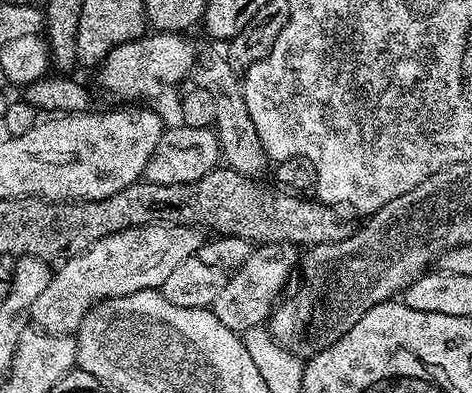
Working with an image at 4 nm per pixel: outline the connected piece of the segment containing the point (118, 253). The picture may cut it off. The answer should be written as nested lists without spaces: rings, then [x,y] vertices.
[[[153,223],[143,227],[129,227],[120,233],[112,233],[96,245],[92,245],[84,253],[73,255],[71,259],[65,260],[62,267],[51,274],[48,281],[48,289],[32,301],[28,312],[29,318],[34,318],[33,326],[40,331],[47,331],[49,335],[74,335],[78,327],[82,324],[82,319],[90,308],[103,299],[114,299],[117,295],[127,295],[137,291],[148,291],[151,289],[161,289],[164,281],[168,281],[168,276],[176,270],[176,265],[180,261],[188,261],[197,256],[204,242],[204,235],[196,227],[173,227],[167,223]]]

